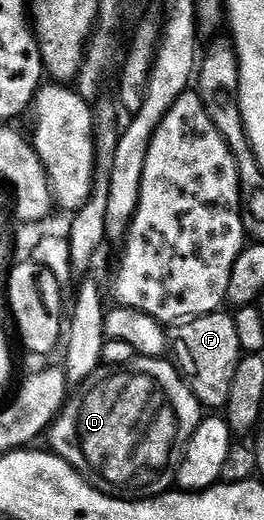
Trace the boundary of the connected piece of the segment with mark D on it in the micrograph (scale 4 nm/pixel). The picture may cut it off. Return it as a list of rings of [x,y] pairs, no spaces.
[[[135,358],[133,363],[125,364],[121,367],[103,366],[88,381],[84,381],[77,388],[78,396],[71,398],[66,406],[62,408],[62,414],[50,424],[48,432],[49,450],[59,455],[68,465],[72,465],[81,475],[91,480],[99,491],[107,492],[119,499],[155,499],[158,495],[165,495],[167,491],[175,486],[178,478],[178,467],[175,463],[156,463],[156,459],[182,459],[182,453],[186,450],[186,442],[196,433],[196,429],[204,418],[204,408],[198,402],[198,398],[192,393],[192,389],[186,384],[182,374],[178,372],[177,366],[169,358],[161,359],[143,359]]]

